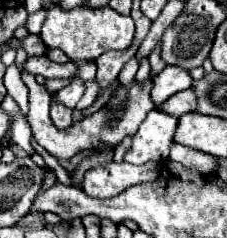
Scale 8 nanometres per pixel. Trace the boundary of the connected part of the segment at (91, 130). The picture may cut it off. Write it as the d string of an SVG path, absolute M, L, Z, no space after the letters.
M23 71L21 77L23 77L25 85L29 87L29 115L27 115L27 121L31 125L33 137L49 155L53 155L59 161L71 159L71 157L75 157L81 151L93 151L101 143L111 147L111 149L115 149L127 135L133 135L139 129L141 121L147 117L147 113L151 109L155 109L155 103L151 99L153 77L149 75L149 79L143 81L143 83L133 81L129 89L125 85L121 85L117 95L109 99L109 103L105 105L103 111L97 111L97 113L93 113L89 117L83 117L81 121L73 123L69 129L59 131L59 129L55 129L55 125L53 125L53 121L49 117L49 91L35 81L35 75Z

